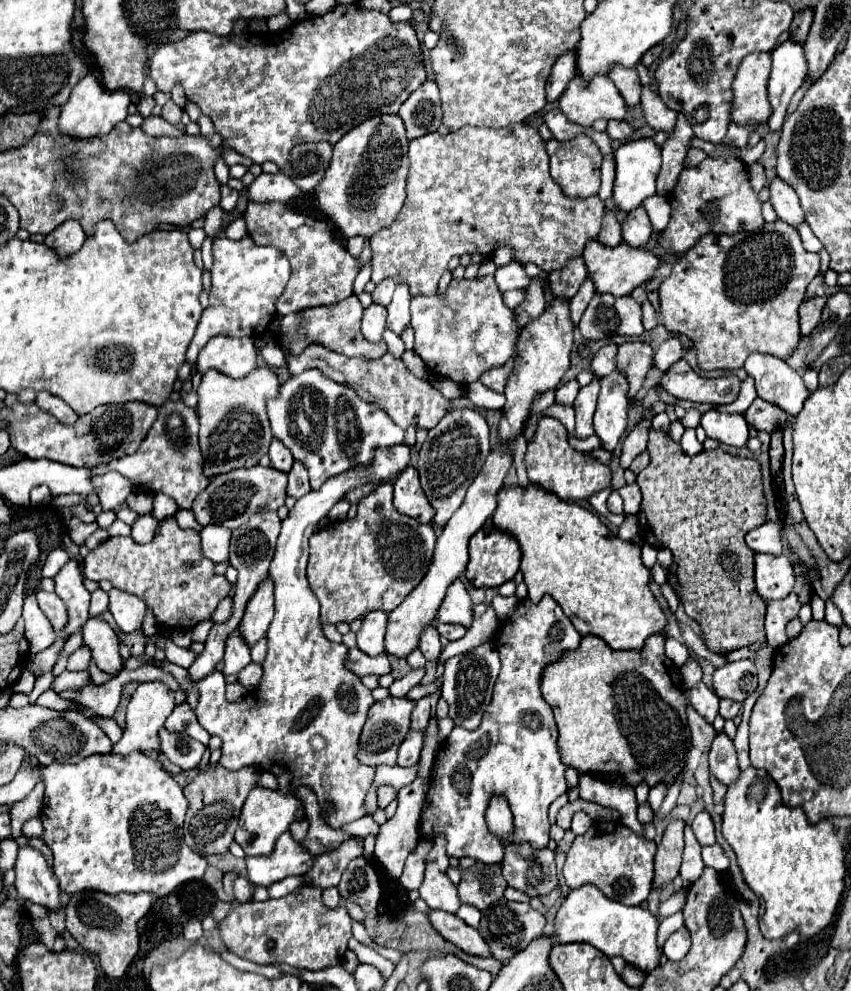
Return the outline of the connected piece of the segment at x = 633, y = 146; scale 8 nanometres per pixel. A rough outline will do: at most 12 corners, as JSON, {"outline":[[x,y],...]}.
{"outline":[[653,138],[615,150],[613,198],[631,212],[655,194],[661,146]]}

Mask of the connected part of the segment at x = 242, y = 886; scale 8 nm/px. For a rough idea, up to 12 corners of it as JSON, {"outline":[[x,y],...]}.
{"outline":[[247,878],[233,880],[233,894],[237,902],[251,900]]}

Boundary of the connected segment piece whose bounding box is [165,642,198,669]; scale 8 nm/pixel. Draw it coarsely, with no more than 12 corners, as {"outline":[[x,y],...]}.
{"outline":[[165,642],[165,658],[188,669],[198,654]]}

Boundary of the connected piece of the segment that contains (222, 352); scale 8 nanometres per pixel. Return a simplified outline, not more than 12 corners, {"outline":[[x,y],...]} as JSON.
{"outline":[[217,336],[197,358],[211,368],[243,378],[257,364],[251,338]]}

